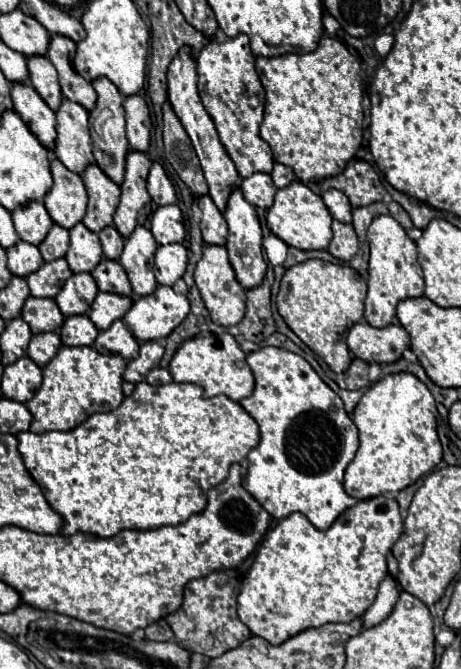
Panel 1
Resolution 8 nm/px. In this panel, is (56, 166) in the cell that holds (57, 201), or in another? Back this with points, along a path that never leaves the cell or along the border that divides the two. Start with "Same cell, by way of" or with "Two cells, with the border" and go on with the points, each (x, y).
Same cell, by way of (61, 184)

